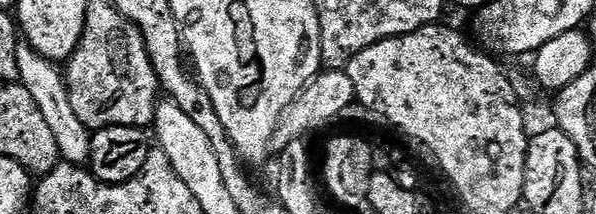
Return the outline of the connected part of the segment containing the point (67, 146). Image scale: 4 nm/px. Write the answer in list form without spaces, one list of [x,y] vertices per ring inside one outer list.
[[[24,42],[17,45],[17,61],[19,62],[19,82],[35,98],[35,106],[39,106],[39,114],[47,122],[51,134],[55,134],[55,146],[59,146],[61,160],[67,164],[78,166],[88,165],[91,154],[91,142],[93,141],[91,130],[79,122],[71,107],[71,98],[65,85],[65,77],[62,69],[56,63],[35,51],[31,45]]]

